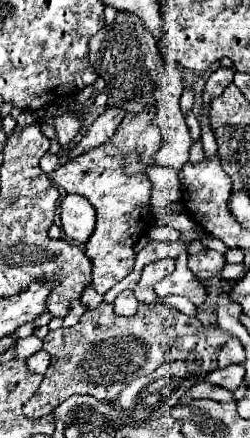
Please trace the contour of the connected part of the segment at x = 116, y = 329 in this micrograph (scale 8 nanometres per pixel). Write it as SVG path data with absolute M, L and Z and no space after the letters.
M100 303L94 309L86 309L74 327L60 327L46 335L42 349L50 353L50 367L38 391L24 403L24 415L48 415L56 409L56 405L60 405L62 399L74 393L114 401L132 379L154 373L166 361L166 353L174 345L174 337L194 333L198 325L198 317L184 315L168 305L138 305L134 317L116 315L110 303Z

